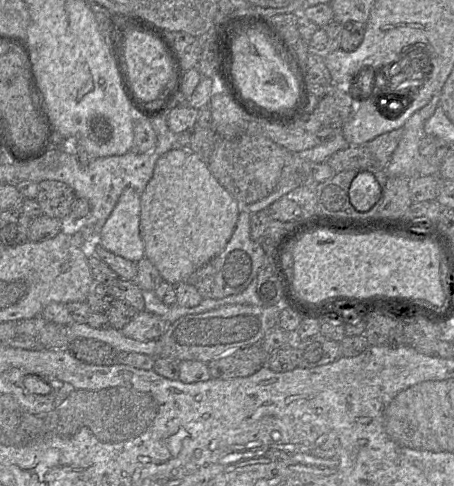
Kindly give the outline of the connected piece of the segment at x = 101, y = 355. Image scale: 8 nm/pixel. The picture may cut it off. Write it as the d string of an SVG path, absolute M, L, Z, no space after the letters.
M73 338L64 347L74 358L92 365L117 363L117 351L109 344L93 338Z

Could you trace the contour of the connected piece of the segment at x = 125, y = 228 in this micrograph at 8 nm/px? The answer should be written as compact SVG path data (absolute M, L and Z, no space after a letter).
M131 187L124 189L97 238L106 250L136 263L145 257L140 235L140 196Z

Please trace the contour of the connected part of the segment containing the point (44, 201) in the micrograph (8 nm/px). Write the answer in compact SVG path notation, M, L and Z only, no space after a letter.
M44 180L38 185L36 200L41 207L42 214L67 221L72 204L77 198L74 190L66 183L57 180Z

